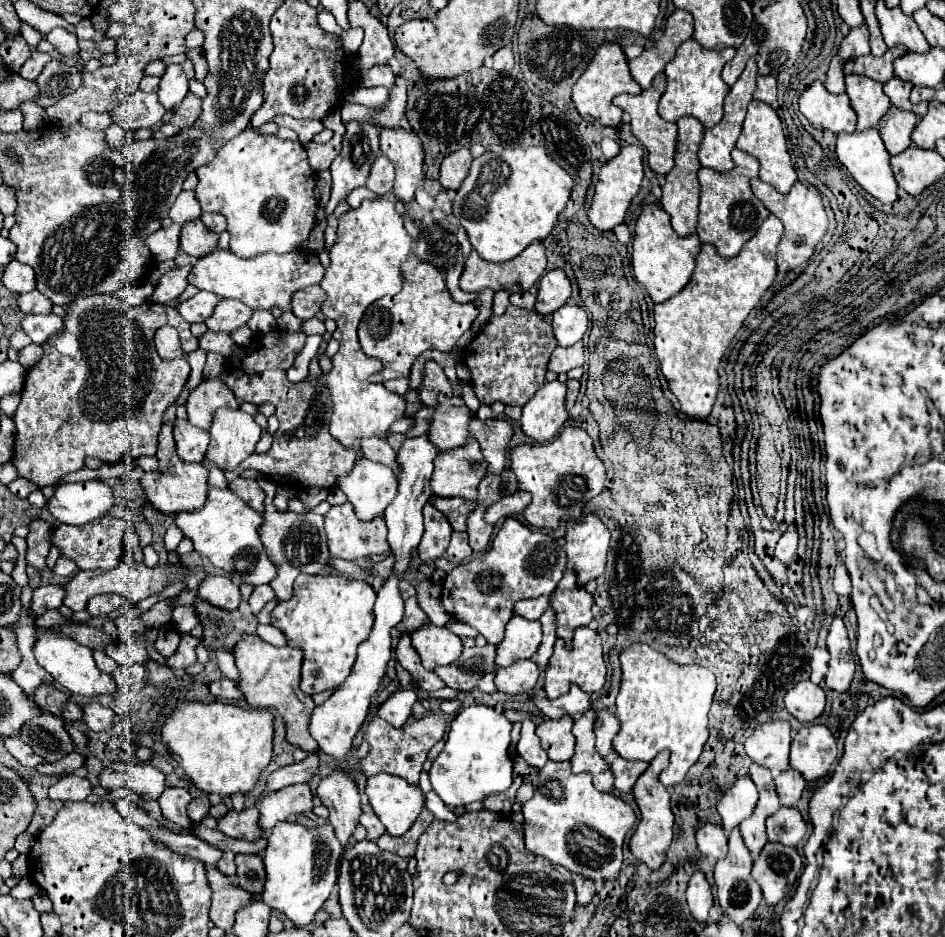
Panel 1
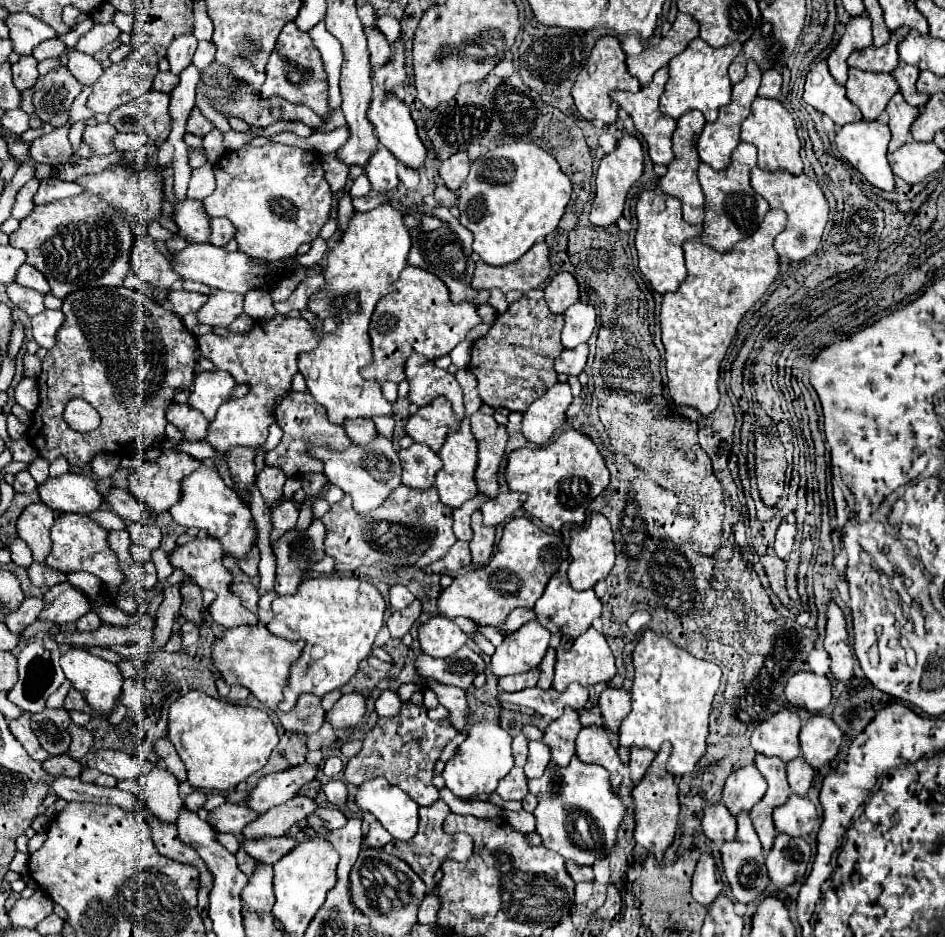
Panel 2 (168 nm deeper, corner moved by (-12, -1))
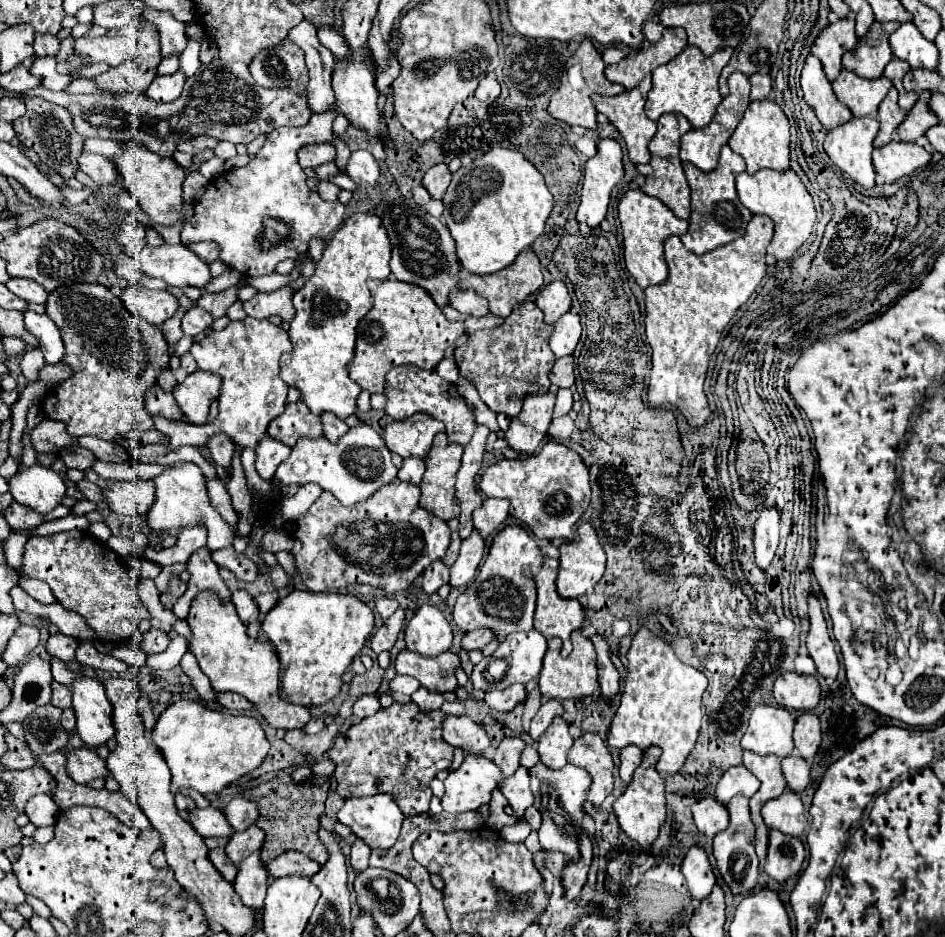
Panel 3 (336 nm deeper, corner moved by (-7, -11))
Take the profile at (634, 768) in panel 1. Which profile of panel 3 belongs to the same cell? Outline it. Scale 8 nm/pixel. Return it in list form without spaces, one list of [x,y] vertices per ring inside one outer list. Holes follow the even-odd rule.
[[[634,745],[624,747],[624,749],[620,751],[620,779],[622,779],[624,783],[630,783],[630,779],[632,779],[632,775],[634,775],[636,767],[638,767],[640,763],[642,763],[642,751],[640,751],[638,747],[634,747]]]

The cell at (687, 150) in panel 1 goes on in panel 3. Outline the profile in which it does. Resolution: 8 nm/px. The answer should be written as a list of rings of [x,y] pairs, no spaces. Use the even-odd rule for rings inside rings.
[[[666,113],[666,115],[662,115],[662,119],[658,119],[658,133],[650,141],[650,153],[652,153],[650,167],[654,169],[654,173],[648,175],[646,183],[642,185],[644,193],[658,197],[664,205],[668,205],[674,211],[674,215],[678,219],[684,219],[684,221],[690,219],[690,185],[686,181],[682,161],[678,155],[680,155],[680,139],[690,129],[692,129],[690,121],[680,113]]]

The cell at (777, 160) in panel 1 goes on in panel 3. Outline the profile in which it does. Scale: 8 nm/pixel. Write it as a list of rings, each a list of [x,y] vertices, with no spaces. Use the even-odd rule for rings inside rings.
[[[752,101],[740,119],[736,131],[732,133],[728,145],[732,151],[744,157],[746,171],[754,175],[760,169],[776,169],[776,171],[788,171],[790,169],[790,131],[788,131],[788,119],[782,113],[782,109],[770,101]]]

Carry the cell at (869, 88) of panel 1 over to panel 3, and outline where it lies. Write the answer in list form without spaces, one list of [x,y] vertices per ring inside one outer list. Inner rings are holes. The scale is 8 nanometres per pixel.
[[[842,69],[838,79],[832,83],[832,87],[838,101],[844,103],[854,117],[876,117],[878,105],[892,89],[892,83],[886,77],[868,81],[854,75],[852,71]]]

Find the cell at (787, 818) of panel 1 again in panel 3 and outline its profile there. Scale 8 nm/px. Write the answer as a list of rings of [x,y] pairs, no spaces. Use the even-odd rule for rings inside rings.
[[[784,791],[778,799],[768,801],[762,807],[762,819],[768,829],[778,829],[792,837],[800,837],[806,825],[802,801],[792,791]]]

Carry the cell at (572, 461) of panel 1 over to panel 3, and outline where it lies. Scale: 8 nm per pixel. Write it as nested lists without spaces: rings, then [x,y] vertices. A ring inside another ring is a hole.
[[[548,441],[530,457],[506,459],[490,465],[478,489],[486,497],[510,499],[510,515],[526,523],[540,539],[572,539],[572,529],[588,509],[592,497],[590,475],[582,457],[558,441]]]

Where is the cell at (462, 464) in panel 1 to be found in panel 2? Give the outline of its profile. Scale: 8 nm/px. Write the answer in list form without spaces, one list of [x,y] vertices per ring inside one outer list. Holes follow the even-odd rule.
[[[467,417],[461,421],[459,431],[447,435],[443,449],[437,455],[443,461],[443,467],[439,469],[439,473],[435,473],[435,485],[437,485],[437,491],[439,491],[441,503],[451,507],[451,509],[457,509],[457,507],[461,507],[461,503],[465,503],[465,501],[469,501],[477,495],[477,485],[475,485],[475,479],[473,479],[475,469],[477,469],[477,443],[475,443],[475,437],[471,433]]]

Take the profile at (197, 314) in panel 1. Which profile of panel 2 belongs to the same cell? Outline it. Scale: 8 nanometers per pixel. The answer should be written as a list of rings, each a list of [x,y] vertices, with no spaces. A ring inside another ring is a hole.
[[[173,289],[167,293],[167,301],[171,303],[171,311],[175,311],[177,317],[183,317],[191,311],[197,311],[203,305],[203,301],[207,301],[207,297],[185,289]]]

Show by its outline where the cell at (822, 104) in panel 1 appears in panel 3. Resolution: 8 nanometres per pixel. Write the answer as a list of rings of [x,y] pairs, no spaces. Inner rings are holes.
[[[808,55],[802,75],[800,75],[800,83],[804,91],[804,101],[814,109],[818,121],[828,131],[852,119],[850,109],[838,103],[832,91],[832,85],[822,71],[822,63],[814,55]]]

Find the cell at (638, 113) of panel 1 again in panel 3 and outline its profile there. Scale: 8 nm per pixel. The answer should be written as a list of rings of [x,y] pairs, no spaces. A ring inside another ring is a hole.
[[[646,75],[642,79],[642,83],[636,87],[636,89],[630,89],[630,91],[624,91],[624,95],[616,95],[616,97],[600,97],[600,95],[594,95],[592,101],[598,109],[598,113],[604,113],[610,123],[620,131],[620,135],[624,137],[626,141],[626,147],[628,147],[628,157],[634,165],[640,165],[640,163],[650,163],[650,141],[652,137],[656,135],[658,127],[654,121],[650,121],[644,113],[644,103],[646,103],[646,97],[648,97],[648,91],[652,89],[652,75]]]

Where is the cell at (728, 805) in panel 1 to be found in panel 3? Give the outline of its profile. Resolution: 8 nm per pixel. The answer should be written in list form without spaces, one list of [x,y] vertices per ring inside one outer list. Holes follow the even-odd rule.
[[[736,765],[736,767],[730,767],[718,781],[716,799],[722,805],[728,805],[728,801],[736,795],[750,799],[758,791],[758,787],[760,787],[758,779],[744,765]]]

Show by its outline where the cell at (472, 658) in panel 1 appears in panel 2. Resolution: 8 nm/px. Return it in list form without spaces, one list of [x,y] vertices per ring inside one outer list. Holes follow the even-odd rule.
[[[463,645],[459,653],[455,653],[455,657],[445,657],[445,659],[435,659],[421,653],[415,659],[415,669],[421,677],[437,679],[437,683],[469,689],[473,685],[475,675],[483,673],[485,663],[479,653]]]

